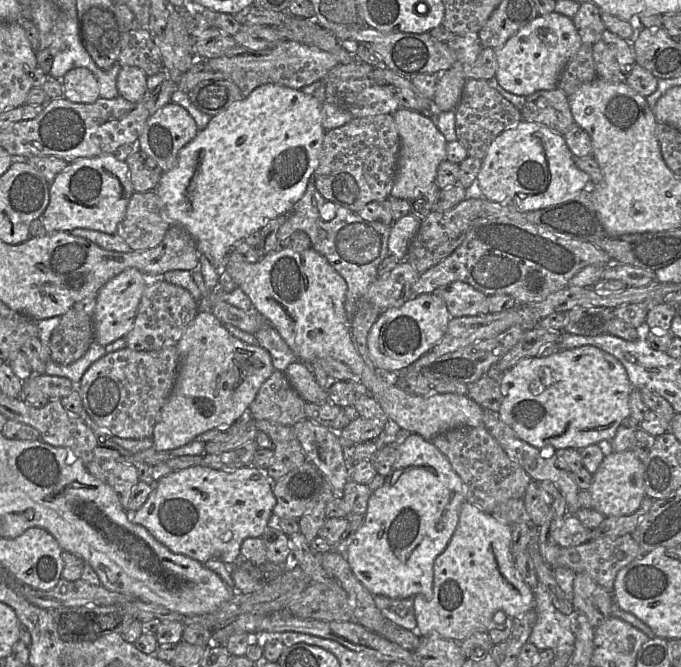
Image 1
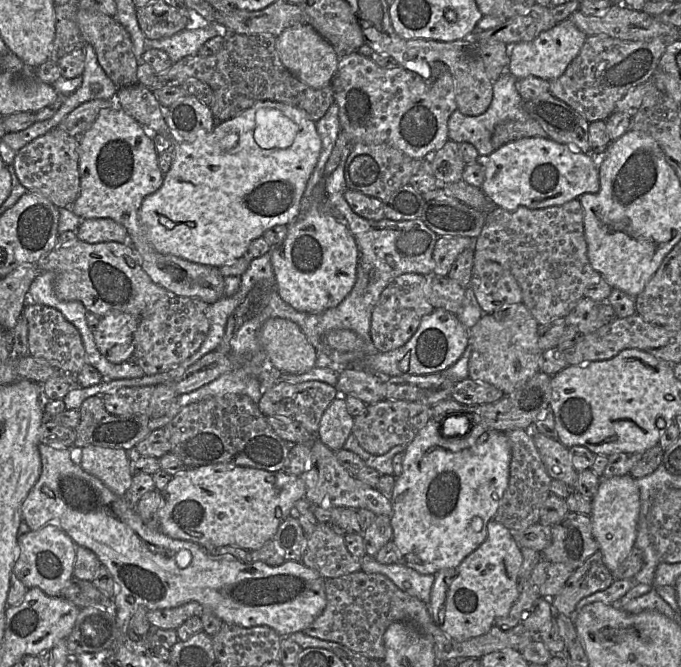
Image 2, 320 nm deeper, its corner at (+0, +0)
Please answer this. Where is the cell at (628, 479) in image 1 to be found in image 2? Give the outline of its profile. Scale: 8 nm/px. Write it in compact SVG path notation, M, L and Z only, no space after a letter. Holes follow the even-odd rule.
M630 474L601 478L598 491L592 499L591 530L602 553L605 566L611 573L629 555L635 545L640 512L640 493L636 479Z

